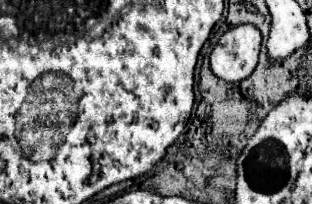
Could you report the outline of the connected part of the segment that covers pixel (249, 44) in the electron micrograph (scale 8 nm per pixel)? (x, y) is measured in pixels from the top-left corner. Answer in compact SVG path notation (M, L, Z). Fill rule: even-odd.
M252 24L230 28L210 54L212 72L224 82L242 82L258 64L260 42L260 30Z

